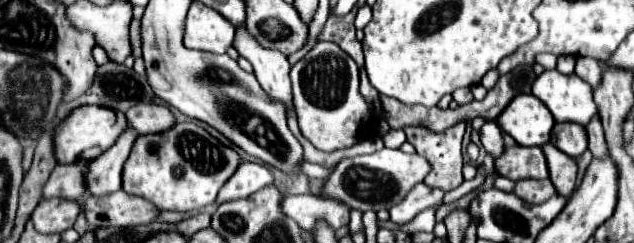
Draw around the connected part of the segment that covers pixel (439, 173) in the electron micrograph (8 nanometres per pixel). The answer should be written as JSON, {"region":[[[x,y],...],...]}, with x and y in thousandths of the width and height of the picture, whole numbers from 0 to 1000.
{"region":[[[732,502],[700,535],[681,543],[669,519],[640,519],[640,568],[656,609],[656,626],[675,667],[681,667],[681,716],[669,741],[678,774],[694,774],[697,790],[710,790],[722,774],[729,733],[729,560],[732,560]]]}

